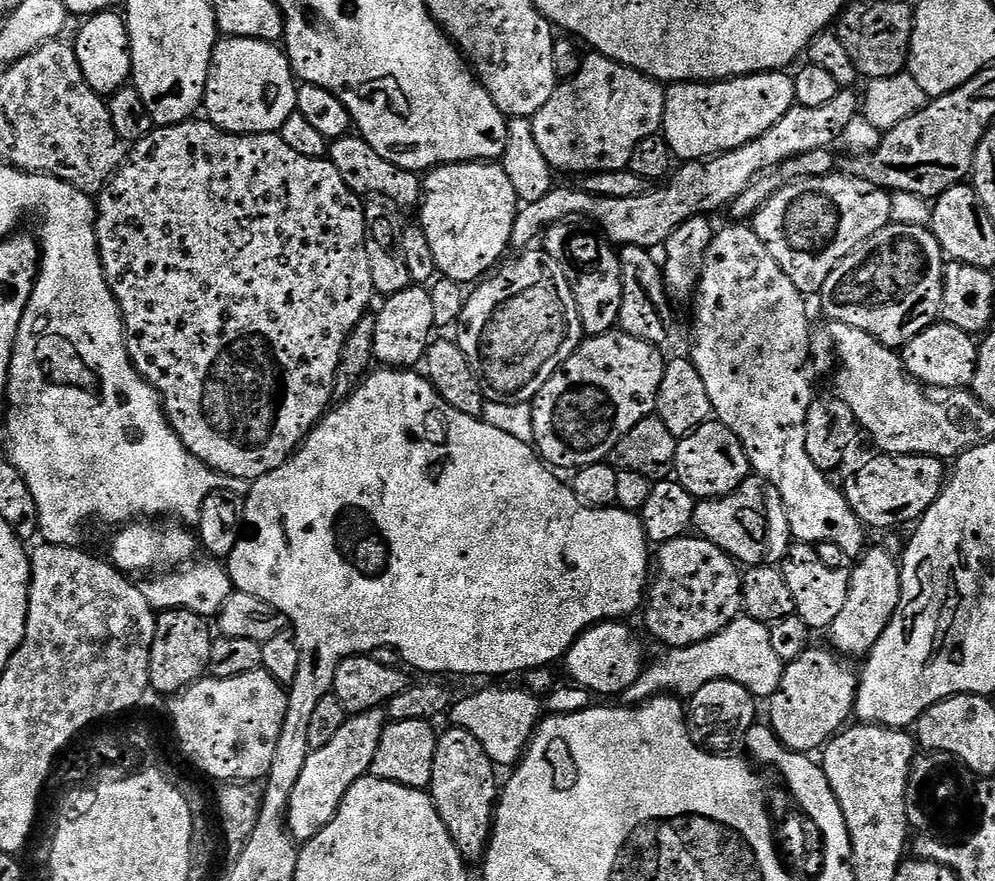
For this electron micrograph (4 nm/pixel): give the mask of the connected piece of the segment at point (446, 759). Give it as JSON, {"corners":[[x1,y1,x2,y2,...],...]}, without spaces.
{"corners":[[453,726,446,728,436,737,434,774,427,791,438,810,438,818,442,818,442,826,446,826,454,846,458,846,458,854,462,854,465,865,479,865,488,853,496,805,502,791,501,785,496,785,498,768,484,751,482,743,468,730]]}

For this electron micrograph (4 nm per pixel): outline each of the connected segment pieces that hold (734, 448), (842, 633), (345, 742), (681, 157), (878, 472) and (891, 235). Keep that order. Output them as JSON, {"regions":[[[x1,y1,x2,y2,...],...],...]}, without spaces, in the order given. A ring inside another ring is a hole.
{"regions":[[[708,420,688,436,679,437,674,478,682,486,686,486,686,490,690,490,697,501,716,500,720,496,736,492,749,474,748,455,742,442,734,434,734,430,730,430,719,420]],[[869,547,859,557,860,565,856,569,854,567,851,569,848,578,850,590,846,594,846,606,842,606,838,618,834,618,834,622,826,629,826,636,829,640,827,643,844,658,852,658,848,656,867,657,872,647,878,642,878,638,882,638,886,626,890,626,890,618,894,618,900,605,900,566,897,557,892,557,884,548,871,548]],[[383,709,355,713,338,730,329,745,309,753,288,803,288,831,292,833,293,840,313,840,331,822,350,786,371,771,385,723,386,714]],[[787,71,759,72,719,82,667,85,662,135,677,161,706,160,756,140,796,104,794,82]],[[876,454,856,473,849,475,843,488,844,497,859,520,872,528,896,528,899,524,915,525,934,506,946,483,946,464,937,456,890,456]],[[890,222,834,266,834,274,826,278,826,286,822,286,818,294,820,308,828,320,858,326,858,330,866,330,866,334,878,338,878,342,887,348,903,349,904,345,922,334,922,330,941,319,945,263,944,251,938,238,934,238,931,227,902,226]]]}

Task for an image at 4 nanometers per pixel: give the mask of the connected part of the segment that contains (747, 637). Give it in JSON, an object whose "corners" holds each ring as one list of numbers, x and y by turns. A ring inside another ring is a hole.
{"corners":[[743,614,730,622,726,630,697,644,674,648,663,654,665,656,661,660,654,661,652,665,649,663,637,681,622,693,625,705,643,704,644,701,661,694,679,694,681,697,690,698,698,694,698,690,702,690,706,682,715,680,738,682,738,686,746,686,746,690,753,696,770,698,778,690,786,667,785,661,778,658,778,653,770,642,769,625]]}

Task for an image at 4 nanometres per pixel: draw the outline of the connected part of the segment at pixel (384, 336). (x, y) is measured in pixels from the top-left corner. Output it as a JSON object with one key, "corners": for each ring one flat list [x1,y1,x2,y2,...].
{"corners":[[413,286,387,297,383,303,380,312,375,313,376,325,374,326,372,359,390,368,415,369,427,354,428,345,434,339,434,329,436,328,434,309,430,306,428,288]]}

